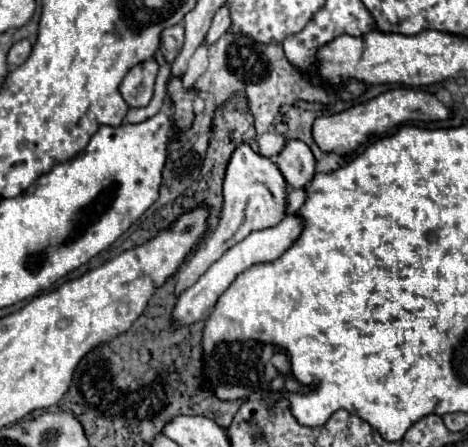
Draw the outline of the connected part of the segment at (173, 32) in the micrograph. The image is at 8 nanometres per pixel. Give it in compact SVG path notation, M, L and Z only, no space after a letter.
M180 23L162 31L160 51L168 63L172 63L178 57L178 53L182 51L182 45L184 45L184 27Z

